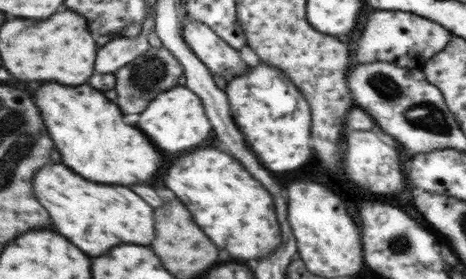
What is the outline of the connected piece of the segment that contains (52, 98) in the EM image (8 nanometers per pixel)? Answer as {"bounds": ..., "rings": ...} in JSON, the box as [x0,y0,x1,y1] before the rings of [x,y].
{"bounds":[33,74,161,186],"rings":[[[95,74],[87,84],[77,88],[41,84],[33,94],[35,104],[39,104],[43,112],[43,120],[47,120],[47,132],[51,132],[51,140],[55,140],[61,162],[67,164],[67,168],[75,168],[85,180],[95,180],[97,184],[135,186],[147,182],[159,170],[161,154],[137,128],[123,124],[119,108],[101,94],[113,88],[113,74]]]}

